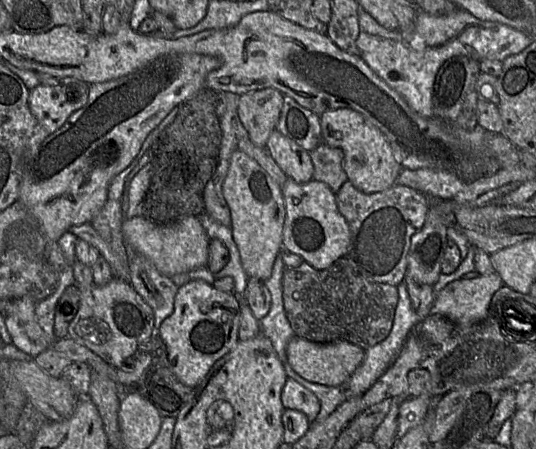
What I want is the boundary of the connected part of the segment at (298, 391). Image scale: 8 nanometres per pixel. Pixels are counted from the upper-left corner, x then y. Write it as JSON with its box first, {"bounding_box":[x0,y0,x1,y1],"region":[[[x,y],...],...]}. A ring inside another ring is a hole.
{"bounding_box":[281,377,320,422],"region":[[[289,377],[281,392],[281,402],[285,409],[303,412],[310,422],[320,411],[320,401],[316,395]]]}

